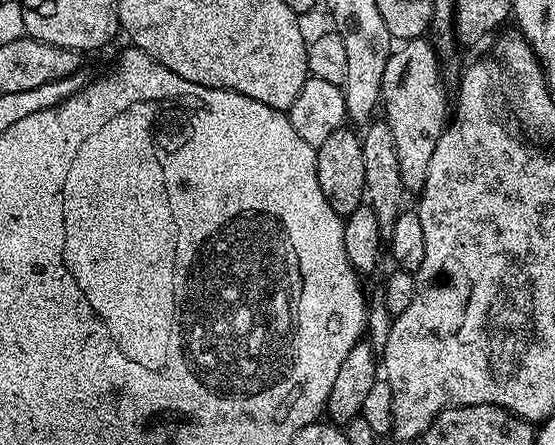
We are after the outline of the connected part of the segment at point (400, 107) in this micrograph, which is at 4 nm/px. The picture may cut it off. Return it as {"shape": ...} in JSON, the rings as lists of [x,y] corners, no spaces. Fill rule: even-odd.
{"shape":[[[428,38],[411,39],[402,42],[394,50],[387,61],[387,69],[383,69],[383,89],[381,90],[380,106],[385,107],[383,121],[390,127],[394,137],[395,150],[398,153],[399,171],[402,174],[402,184],[406,192],[420,192],[427,181],[427,171],[431,169],[431,155],[435,153],[435,145],[442,131],[447,126],[451,115],[451,99],[445,96],[445,79],[441,76],[441,63],[434,44]]]}

